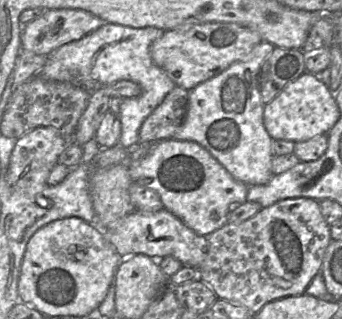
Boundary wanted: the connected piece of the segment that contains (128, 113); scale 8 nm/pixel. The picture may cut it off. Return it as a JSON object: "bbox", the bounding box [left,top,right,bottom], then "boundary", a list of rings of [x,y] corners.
{"bbox":[40,23,177,149],"boundary":[[[106,23],[85,37],[65,44],[48,55],[40,72],[44,79],[69,82],[77,85],[109,85],[121,80],[139,84],[142,93],[137,97],[123,98],[118,118],[121,122],[119,143],[125,149],[139,144],[139,130],[144,120],[162,103],[166,95],[177,86],[155,63],[150,49],[165,30],[156,27],[133,28],[120,24]]]}

